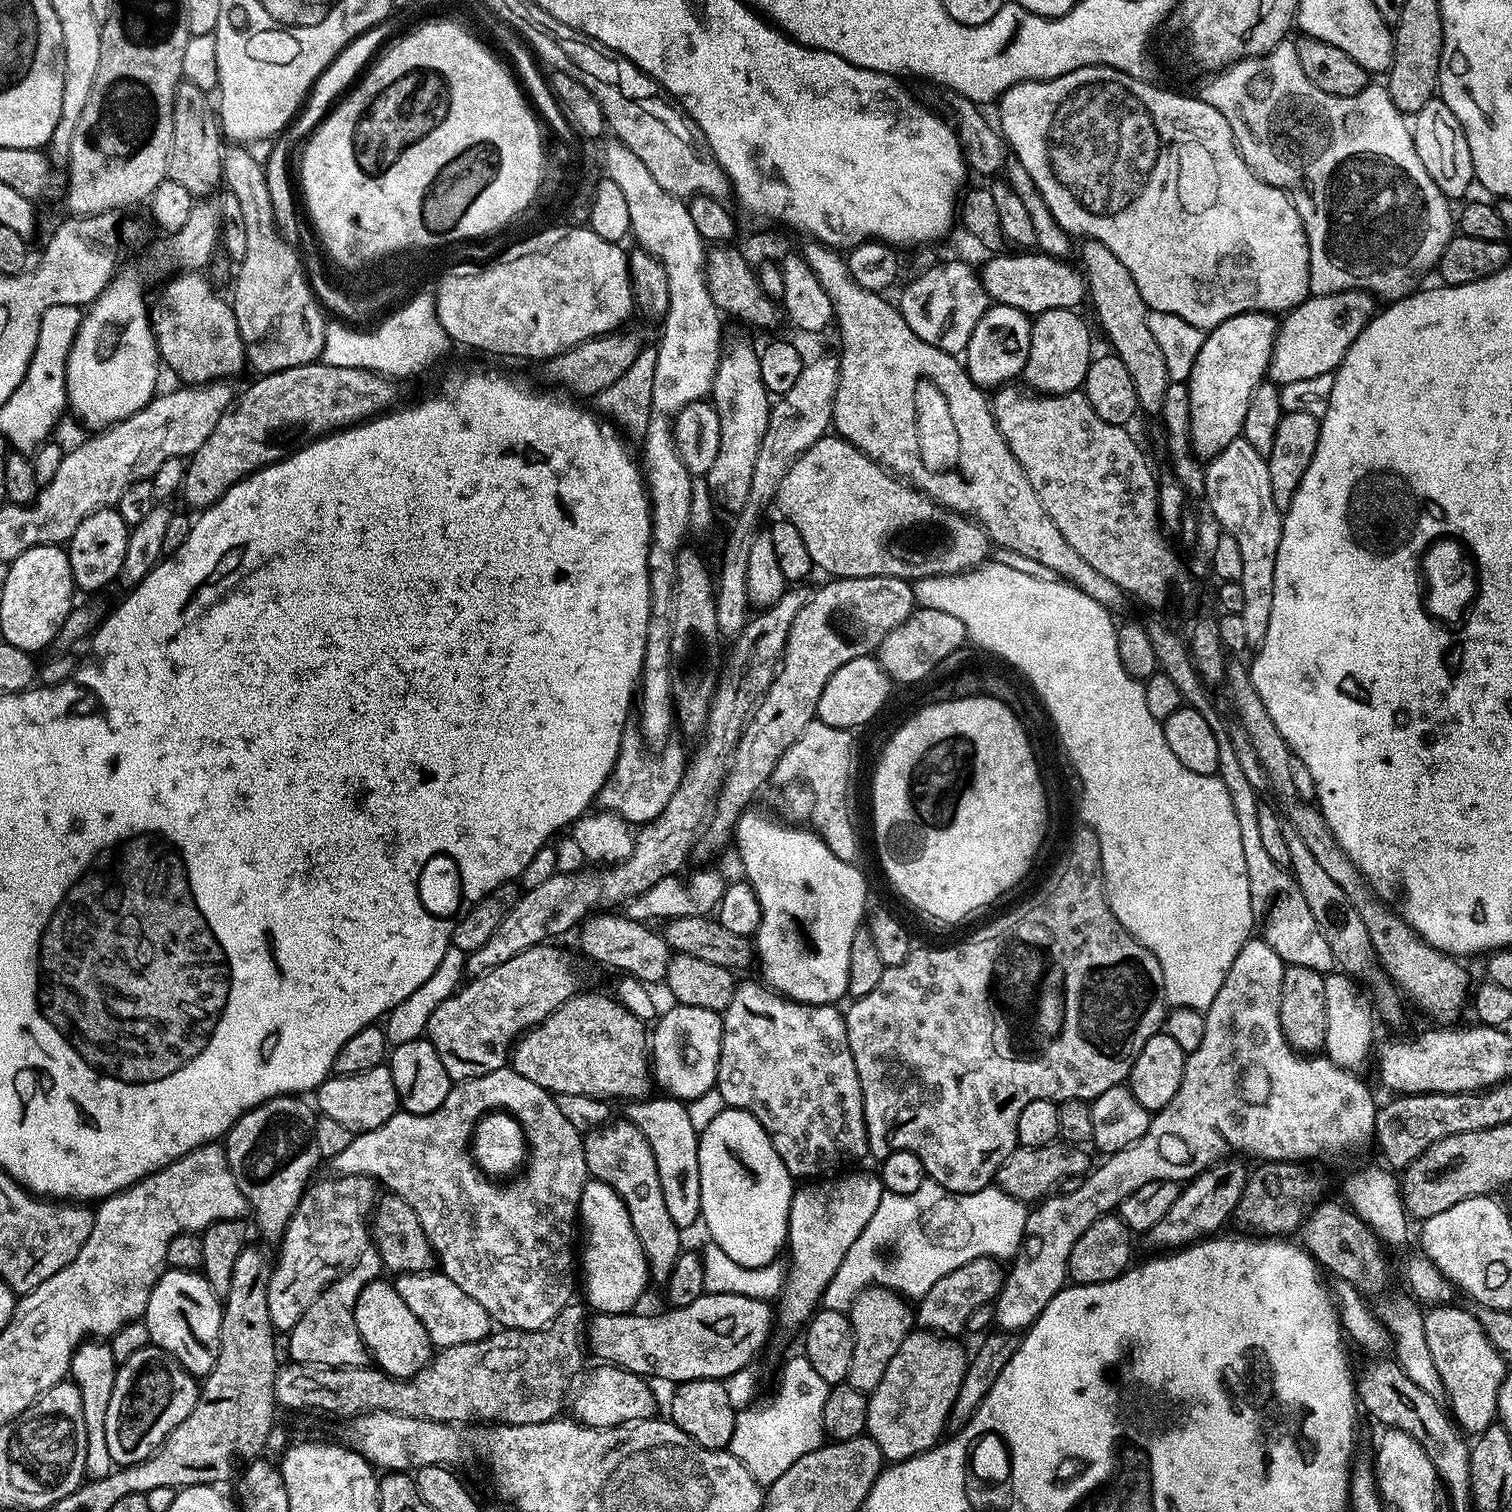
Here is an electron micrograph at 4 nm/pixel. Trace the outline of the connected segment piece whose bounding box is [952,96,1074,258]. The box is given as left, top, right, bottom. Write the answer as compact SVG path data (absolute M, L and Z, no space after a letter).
M956 96L953 99L952 112L956 115L956 120L954 119L954 127L956 129L956 135L960 138L960 145L964 148L964 158L967 160L969 167L973 173L981 172L984 176L995 177L997 174L995 172L1000 172L1004 167L1007 166L1009 160L1008 173L1006 173L1006 179L1009 184L1012 185L1012 189L1018 198L1021 199L1024 205L1026 205L1026 210L1030 213L1030 223L1034 225L1034 238L1036 239L1035 247L1046 253L1047 256L1059 256L1061 258L1067 257L1068 251L1071 250L1072 244L1074 248L1073 237L1069 236L1068 233L1062 230L1062 226L1058 226L1058 222L1054 222L1054 218L1050 214L1050 210L1046 206L1046 202L1042 198L1042 194L1038 194L1038 186L1034 186L1034 178L1030 178L1030 174L1026 174L1026 170L1021 164L1015 162L1010 163L1010 149L1001 133L997 131L995 127L992 128L988 125L988 120L983 116L981 109L974 103L973 100L967 100L965 96Z

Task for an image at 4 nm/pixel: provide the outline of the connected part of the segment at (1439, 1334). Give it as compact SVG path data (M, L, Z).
M1432 1306L1424 1312L1426 1342L1434 1366L1438 1366L1453 1421L1465 1433L1479 1434L1497 1419L1496 1403L1506 1375L1506 1361L1482 1330L1475 1311L1456 1307Z

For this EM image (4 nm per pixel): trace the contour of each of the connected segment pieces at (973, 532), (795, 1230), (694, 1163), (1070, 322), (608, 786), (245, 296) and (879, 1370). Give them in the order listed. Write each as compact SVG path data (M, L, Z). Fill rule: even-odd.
M838 434L824 435L797 457L777 488L774 504L780 507L779 515L793 523L802 536L813 565L832 578L889 576L915 582L927 576L969 572L989 559L988 535L975 520L942 507Z
M875 1171L851 1172L805 1183L808 1184L805 1188L797 1187L792 1193L786 1241L787 1251L792 1251L792 1265L790 1263L787 1265L784 1287L780 1290L778 1303L774 1308L774 1316L779 1327L781 1324L784 1328L798 1327L799 1329L807 1325L813 1312L821 1307L826 1286L830 1286L834 1274L838 1274L838 1266L842 1266L842 1258L846 1258L850 1246L858 1242L858 1234L866 1230L866 1222L874 1218L874 1210L878 1210L878 1202L882 1202L886 1189Z
M669 1096L645 1098L627 1101L623 1117L642 1130L643 1136L650 1142L658 1165L659 1181L662 1185L662 1198L666 1210L674 1224L686 1230L700 1216L701 1172L698 1170L699 1133L691 1125L687 1105ZM654 1098L654 1099L653 1099Z
M1059 308L1039 313L1032 323L1031 344L1022 378L1029 389L1041 395L1077 391L1084 383L1092 361L1087 324L1075 309Z
M628 730L624 733L618 758L614 762L614 770L602 786L598 804L603 811L613 812L615 816L627 820L629 825L643 826L648 821L658 818L666 802L674 798L674 790L678 790L684 777L686 752L684 756L683 750L678 745L669 743L659 749L660 757L655 760L654 757L648 756L647 750L644 749L645 741L641 733L632 731Z
M240 144L229 145L222 154L223 170L221 179L227 191L236 196L241 207L243 223L246 231L246 253L238 263L236 285L232 288L230 303L234 310L234 318L238 322L238 330L242 334L244 354L249 365L257 368L257 373L265 374L311 364L321 359L324 351L324 330L326 312L321 307L304 271L304 260L296 249L279 233L273 218L273 208L268 192L267 176L263 163L247 147Z
M868 1286L853 1298L846 1315L852 1323L854 1334L854 1358L850 1358L846 1382L854 1386L854 1390L870 1394L878 1386L878 1382L882 1382L882 1374L886 1374L890 1358L898 1354L898 1346L902 1346L908 1333L913 1331L914 1308L905 1297L891 1288Z

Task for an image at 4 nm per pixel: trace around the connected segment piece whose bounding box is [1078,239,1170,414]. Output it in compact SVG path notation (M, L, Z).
M1085 239L1081 244L1084 245L1080 248L1078 264L1084 273L1086 296L1090 304L1092 300L1092 308L1096 311L1096 320L1100 323L1100 328L1104 331L1109 346L1112 347L1109 349L1130 373L1130 382L1134 382L1134 394L1136 395L1139 411L1141 413L1159 413L1170 381L1166 370L1166 362L1162 359L1162 349L1158 347L1154 334L1150 334L1150 322L1148 321L1150 309L1148 304L1142 298L1142 294L1138 294L1138 286L1134 286L1134 278L1130 278L1130 270L1126 270L1126 266L1122 266L1122 262L1118 262L1118 258L1114 258L1114 254L1109 248L1102 246L1102 242L1097 240Z

